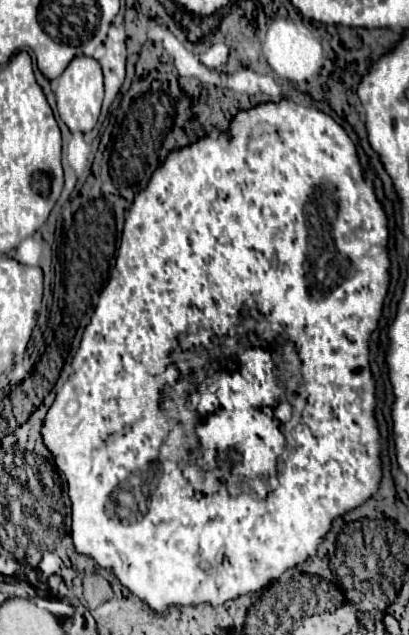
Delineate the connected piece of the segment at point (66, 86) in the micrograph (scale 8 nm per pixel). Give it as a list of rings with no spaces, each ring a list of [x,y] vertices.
[[[77,56],[67,66],[67,70],[59,76],[55,98],[57,98],[57,112],[71,132],[93,130],[101,112],[101,100],[103,100],[103,76],[101,76],[99,62],[89,56]]]

